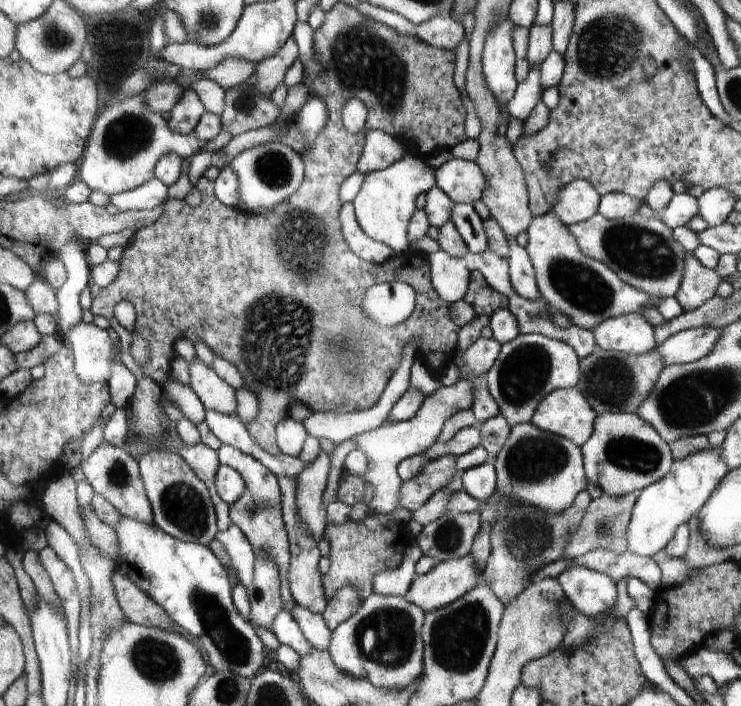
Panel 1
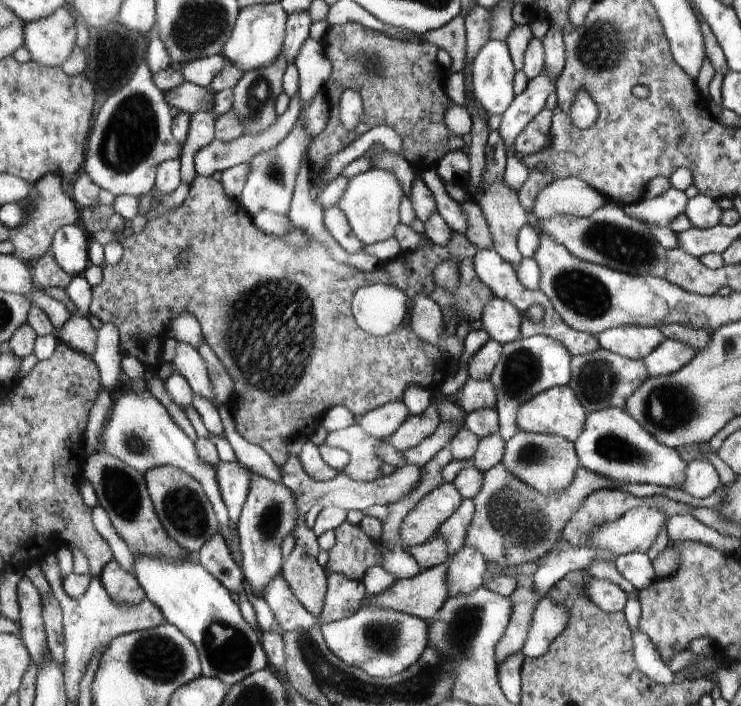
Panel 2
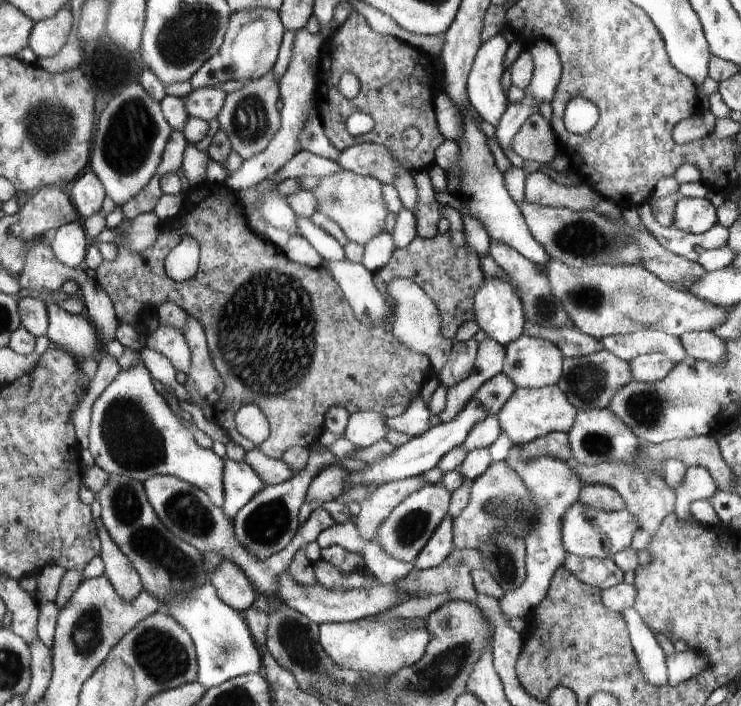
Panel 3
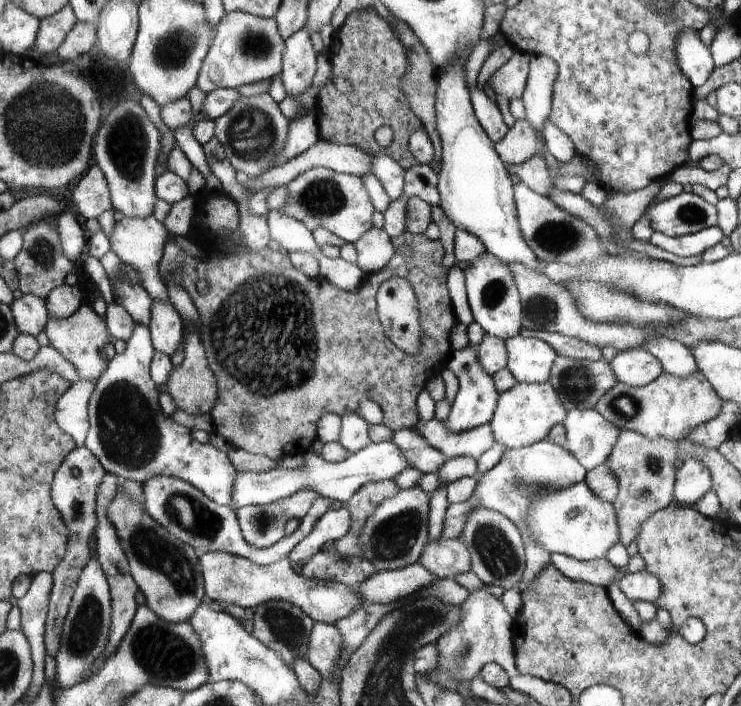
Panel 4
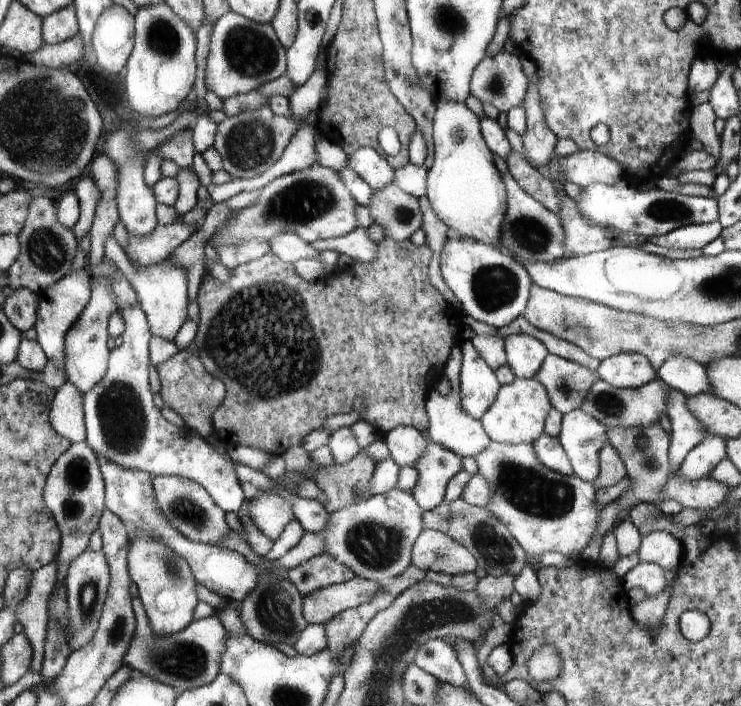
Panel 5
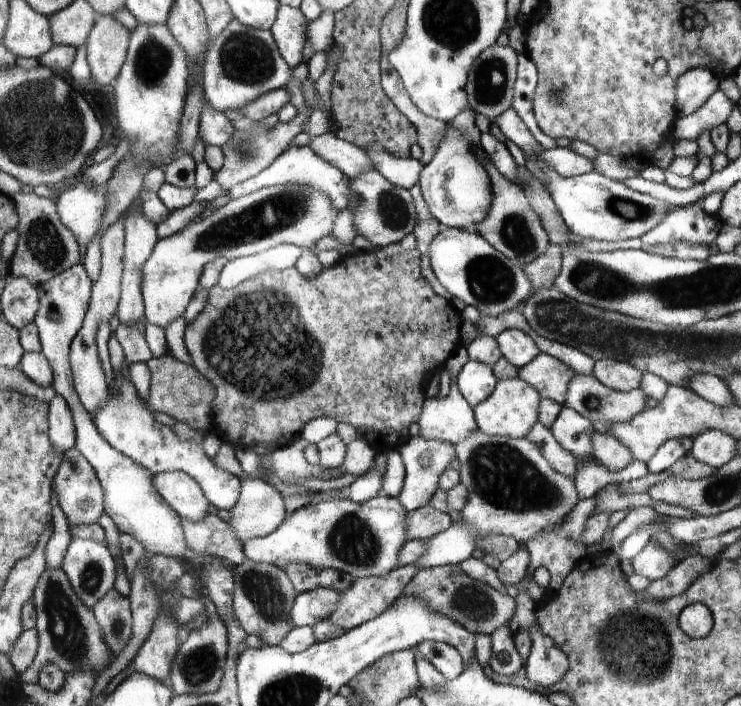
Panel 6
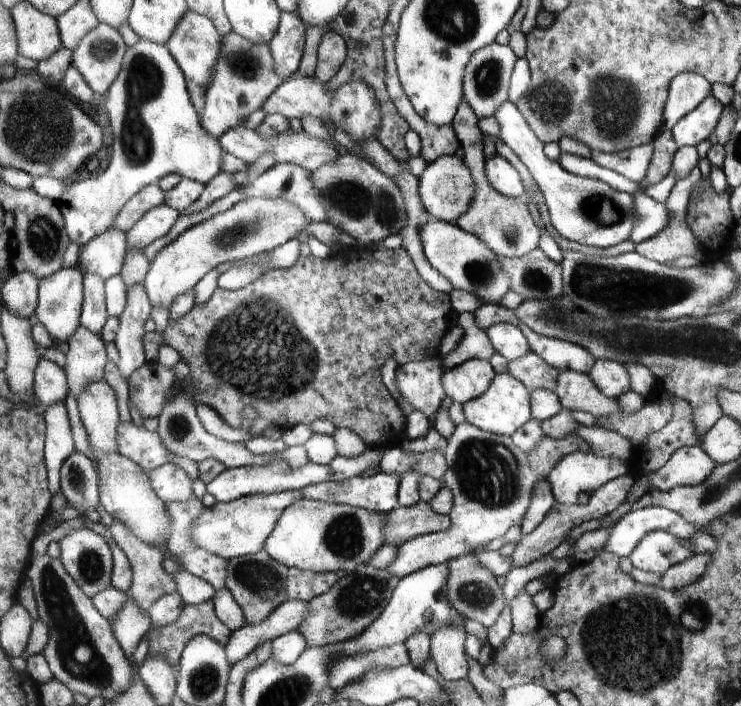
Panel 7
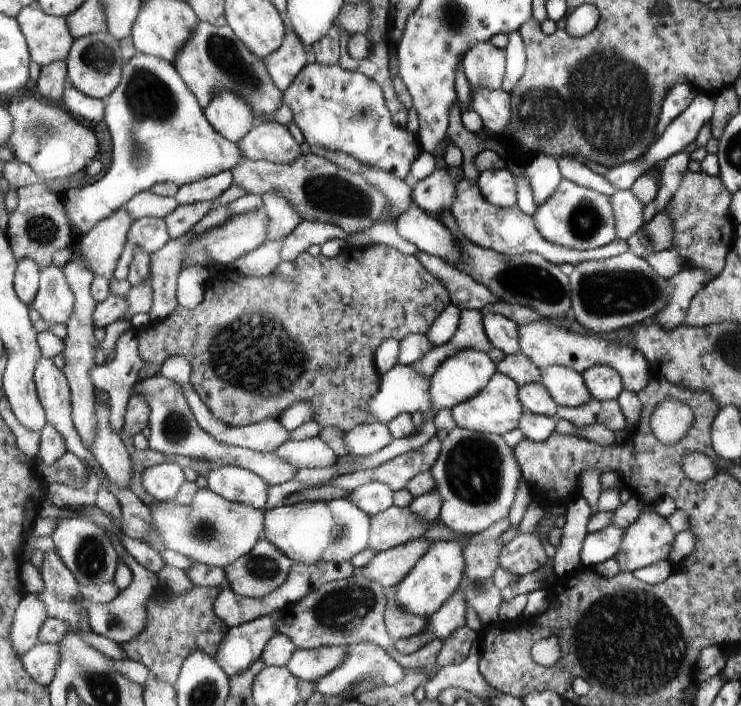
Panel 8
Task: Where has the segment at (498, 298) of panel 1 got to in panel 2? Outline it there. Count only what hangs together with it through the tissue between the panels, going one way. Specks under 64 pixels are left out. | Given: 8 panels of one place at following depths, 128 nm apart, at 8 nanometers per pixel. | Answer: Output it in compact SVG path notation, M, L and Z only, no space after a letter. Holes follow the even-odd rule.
M352 22L342 26L329 23L320 43L332 66L332 74L322 90L326 102L330 104L330 118L321 135L310 144L308 152L311 180L316 180L318 192L324 190L329 182L326 178L328 160L338 150L344 150L356 138L378 126L391 127L405 141L406 155L415 166L436 168L440 166L444 154L464 149L463 138L450 132L444 124L444 112L451 102L446 86L450 69L440 62L440 46L401 40ZM347 89L354 89L360 94L364 110L362 120L354 130L348 130L340 120L338 102ZM196 176L194 182L191 184L188 195L185 202L182 202L182 206L176 206L176 210L170 210L162 216L149 221L148 226L140 234L132 234L132 236L121 235L118 233L120 243L125 248L125 256L120 264L112 265L107 264L103 268L103 282L93 288L93 303L91 304L91 313L101 319L103 322L114 322L118 328L120 328L123 351L126 357L135 357L144 362L144 365L150 369L152 366L160 366L160 350L162 350L162 332L166 330L168 324L172 324L172 320L180 314L184 314L187 311L192 314L201 327L203 340L210 346L212 353L226 368L228 376L230 376L232 382L234 382L234 391L232 400L229 405L232 412L232 419L234 420L234 428L236 432L250 444L260 446L264 450L278 468L281 468L286 464L286 458L288 458L288 448L286 444L294 437L298 437L301 434L306 440L316 431L316 428L321 425L322 417L325 413L334 406L343 405L352 412L355 418L367 414L369 411L375 410L380 406L390 404L390 402L400 402L403 398L404 390L412 384L416 386L430 386L432 384L432 378L436 374L436 366L438 366L438 360L442 360L442 354L440 354L440 348L438 346L432 346L424 340L420 340L420 336L416 336L410 328L410 322L406 318L392 334L388 336L376 337L370 335L355 322L354 312L351 311L352 298L355 297L356 290L360 286L369 286L374 284L384 284L386 286L400 286L404 292L418 292L426 293L429 298L432 298L436 302L436 306L439 308L441 317L440 331L443 329L442 338L444 336L455 336L456 328L458 328L458 322L460 318L466 320L466 322L473 323L483 317L484 306L486 302L492 298L493 293L490 288L487 288L476 275L473 262L475 255L478 253L478 249L467 236L464 234L458 234L458 232L452 232L452 238L446 246L437 246L430 242L430 240L424 240L420 243L420 246L415 250L401 250L400 254L394 259L384 261L376 266L371 272L360 272L352 266L346 266L346 264L340 264L336 262L328 248L322 246L322 242L314 242L309 240L310 244L302 250L296 250L294 246L290 246L286 242L286 235L275 236L274 234L264 234L258 229L253 222L250 214L243 207L241 202L228 198L228 194L224 194L224 188L220 181L217 181L213 177ZM444 262L454 262L458 266L458 286L454 286L452 290L448 288L442 288L436 284L435 272L436 268Z

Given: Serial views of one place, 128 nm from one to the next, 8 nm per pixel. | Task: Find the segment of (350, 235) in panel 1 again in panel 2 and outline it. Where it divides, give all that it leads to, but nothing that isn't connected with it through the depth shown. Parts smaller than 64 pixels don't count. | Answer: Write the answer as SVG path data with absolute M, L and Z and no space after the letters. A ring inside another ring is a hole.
M332 206L323 210L323 224L325 228L332 234L332 238L348 252L348 254L361 253L361 242L354 236L346 214L338 208Z

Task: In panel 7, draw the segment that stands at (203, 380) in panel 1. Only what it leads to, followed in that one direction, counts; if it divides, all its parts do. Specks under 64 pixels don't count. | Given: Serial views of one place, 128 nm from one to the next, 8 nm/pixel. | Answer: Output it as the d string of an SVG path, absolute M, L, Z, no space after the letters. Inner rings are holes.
M247 194L244 200L237 202L231 209L192 225L156 255L145 282L153 306L171 310L181 295L192 291L198 281L221 262L240 261L268 253L298 236L308 223L304 211L288 199Z

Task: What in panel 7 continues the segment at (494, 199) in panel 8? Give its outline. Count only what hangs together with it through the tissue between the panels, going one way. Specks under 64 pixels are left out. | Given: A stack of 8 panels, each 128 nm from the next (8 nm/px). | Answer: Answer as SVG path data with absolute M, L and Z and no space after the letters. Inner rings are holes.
M497 152L489 156L485 170L491 185L503 195L512 198L524 198L525 188L516 168Z

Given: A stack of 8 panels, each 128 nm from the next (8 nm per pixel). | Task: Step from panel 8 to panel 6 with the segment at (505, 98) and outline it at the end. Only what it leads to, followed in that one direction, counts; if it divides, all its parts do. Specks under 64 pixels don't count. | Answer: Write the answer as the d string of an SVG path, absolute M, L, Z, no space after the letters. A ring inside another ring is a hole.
M524 153L526 159L534 159L549 176L546 185L556 208L562 216L570 234L592 240L616 242L627 238L640 238L645 232L660 224L677 206L666 201L636 192L625 186L622 181L613 181L596 171L572 178L562 178L542 159Z

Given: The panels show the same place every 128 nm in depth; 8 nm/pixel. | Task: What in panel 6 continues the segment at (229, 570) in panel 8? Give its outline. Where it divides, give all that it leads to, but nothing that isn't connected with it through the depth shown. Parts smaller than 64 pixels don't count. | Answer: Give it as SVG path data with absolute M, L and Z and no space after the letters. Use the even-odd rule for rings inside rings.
M248 558L244 559L239 565L233 566L233 609L234 614L238 617L242 628L247 634L254 634L262 638L264 645L279 645L287 638L287 634L294 628L291 623L291 610L298 592L291 582L290 576L283 568L277 567L273 563L265 561L253 561Z

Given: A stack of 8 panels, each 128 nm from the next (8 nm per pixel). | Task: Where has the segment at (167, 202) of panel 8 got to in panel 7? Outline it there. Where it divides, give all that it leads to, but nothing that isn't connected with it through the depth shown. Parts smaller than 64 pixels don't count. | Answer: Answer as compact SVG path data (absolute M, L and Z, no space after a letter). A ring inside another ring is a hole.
M161 181L153 182L142 189L128 204L115 222L115 228L124 231L127 236L129 232L148 214L152 209L166 203L165 190Z

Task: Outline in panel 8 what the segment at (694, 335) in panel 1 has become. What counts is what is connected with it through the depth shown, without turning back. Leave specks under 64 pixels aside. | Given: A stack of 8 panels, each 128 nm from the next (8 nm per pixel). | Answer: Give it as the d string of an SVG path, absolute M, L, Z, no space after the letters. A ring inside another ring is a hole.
M594 365L582 375L594 400L617 400L624 389L623 378L614 367Z

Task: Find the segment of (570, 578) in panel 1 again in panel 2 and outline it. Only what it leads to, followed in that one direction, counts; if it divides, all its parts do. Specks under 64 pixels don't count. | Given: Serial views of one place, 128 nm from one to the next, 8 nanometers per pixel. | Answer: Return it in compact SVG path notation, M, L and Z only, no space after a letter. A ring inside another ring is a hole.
M588 576L588 598L606 613L622 613L629 594L614 582Z

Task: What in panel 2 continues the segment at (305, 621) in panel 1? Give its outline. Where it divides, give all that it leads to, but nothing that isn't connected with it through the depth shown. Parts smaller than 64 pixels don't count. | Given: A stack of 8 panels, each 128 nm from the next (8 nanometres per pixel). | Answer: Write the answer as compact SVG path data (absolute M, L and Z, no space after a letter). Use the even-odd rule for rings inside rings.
M280 570L280 574L266 586L266 594L262 596L262 600L268 604L268 608L272 610L274 618L276 618L276 622L280 624L280 628L284 631L297 630L298 628L310 630L314 624L317 624L318 626L321 624L321 619L312 615L311 612L306 611L306 608L304 608L299 600L296 599L296 596L294 596L292 590L288 588L288 582L284 580L282 570Z

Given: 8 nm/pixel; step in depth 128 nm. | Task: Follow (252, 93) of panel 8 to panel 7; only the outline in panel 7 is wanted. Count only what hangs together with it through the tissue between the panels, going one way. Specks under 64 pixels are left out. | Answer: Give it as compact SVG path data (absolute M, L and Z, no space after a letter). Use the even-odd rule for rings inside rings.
M188 9L167 44L186 75L191 101L194 103L195 109L201 112L206 101L207 88L210 86L212 77L215 74L216 61L219 61L219 52L223 51L223 36L215 29L215 23L206 15Z

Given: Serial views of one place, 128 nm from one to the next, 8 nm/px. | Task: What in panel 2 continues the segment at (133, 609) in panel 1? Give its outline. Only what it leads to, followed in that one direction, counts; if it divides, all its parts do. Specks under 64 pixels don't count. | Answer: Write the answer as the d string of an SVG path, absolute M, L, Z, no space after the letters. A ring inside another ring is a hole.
M112 560L104 568L102 578L112 598L116 598L116 602L138 606L146 600L147 591L142 587L139 579L128 570L124 570L118 560Z

